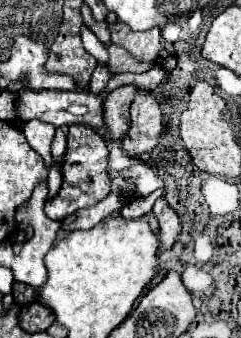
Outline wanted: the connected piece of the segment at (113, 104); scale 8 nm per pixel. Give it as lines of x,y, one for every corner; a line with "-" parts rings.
121,86
109,92
103,102
103,120
111,140
117,144
121,144
125,132
129,132
129,106
135,92
139,92
137,86

